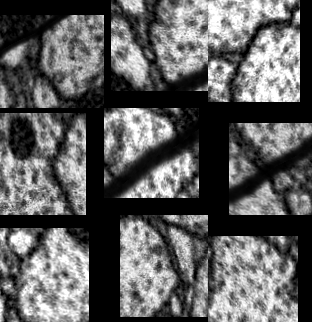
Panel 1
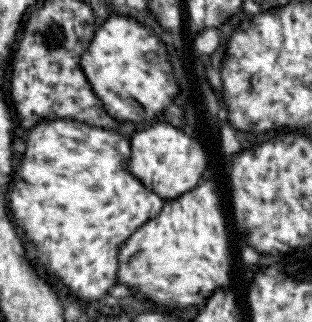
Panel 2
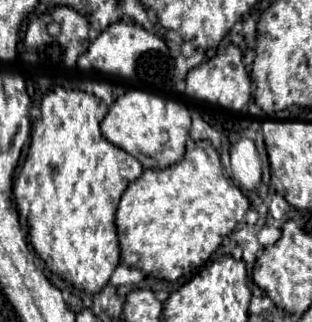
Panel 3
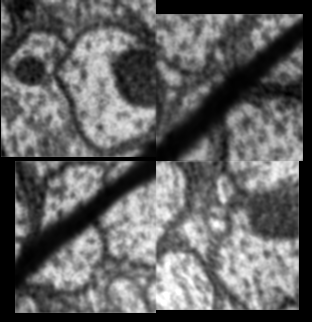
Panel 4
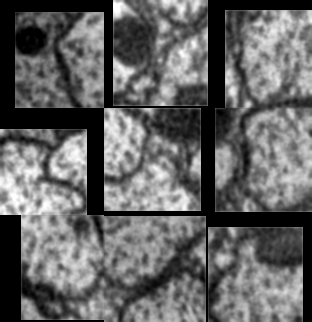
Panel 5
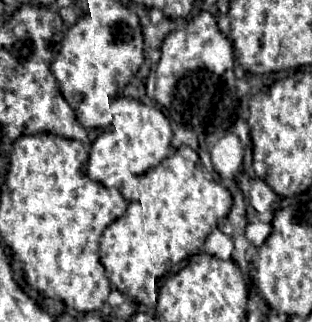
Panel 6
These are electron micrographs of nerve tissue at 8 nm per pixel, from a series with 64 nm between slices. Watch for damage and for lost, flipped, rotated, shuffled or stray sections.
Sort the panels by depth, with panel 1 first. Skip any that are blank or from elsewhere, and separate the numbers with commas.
1, 2, 6, 3, 5, 4

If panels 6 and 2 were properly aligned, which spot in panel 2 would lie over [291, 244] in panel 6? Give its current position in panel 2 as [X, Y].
[272, 299]

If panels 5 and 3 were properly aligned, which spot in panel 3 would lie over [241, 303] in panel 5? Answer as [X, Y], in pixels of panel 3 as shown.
[280, 270]

